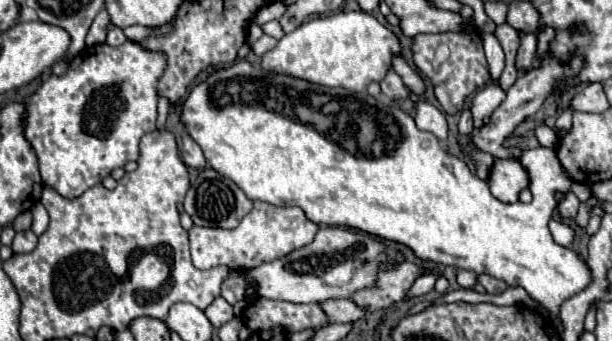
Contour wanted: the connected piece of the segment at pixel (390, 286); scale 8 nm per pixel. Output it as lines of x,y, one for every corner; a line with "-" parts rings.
404,262
394,270
388,272
380,272
378,276
378,284
370,290
360,290
354,294
354,302
360,306
368,306
372,312
380,310
380,308
388,308
394,302
400,302
406,294
406,290
410,288
410,284
414,282
414,278
418,278
420,274
424,274
424,270
412,262

